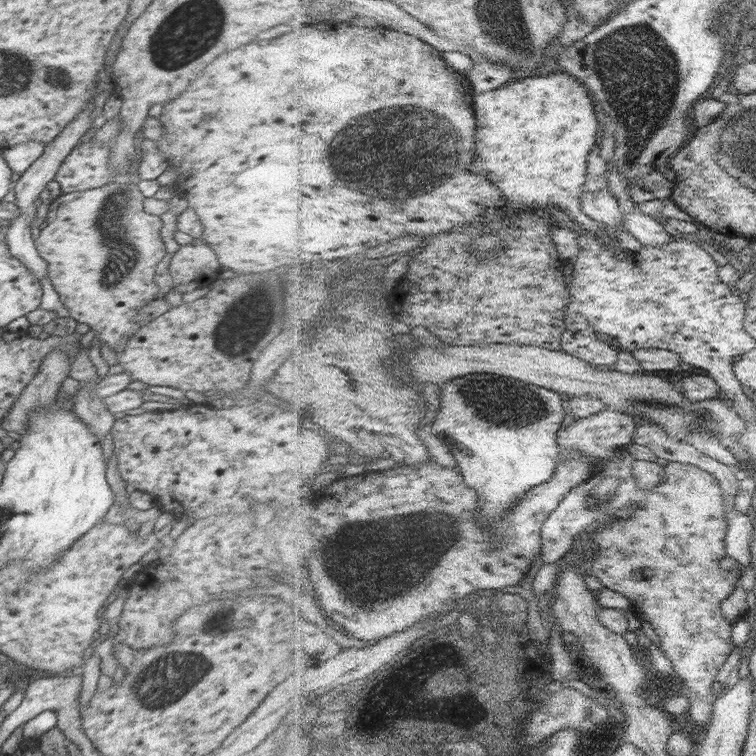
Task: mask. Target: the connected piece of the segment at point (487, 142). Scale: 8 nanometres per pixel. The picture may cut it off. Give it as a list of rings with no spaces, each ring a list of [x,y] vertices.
[[[568,74],[526,78],[518,84],[514,84],[513,80],[504,88],[476,96],[475,107],[480,122],[477,160],[480,162],[482,172],[498,188],[504,190],[504,196],[516,204],[542,204],[542,206],[560,204],[562,210],[570,210],[588,226],[586,228],[588,234],[593,236],[597,232],[602,236],[607,227],[584,210],[583,196],[586,190],[590,192],[608,190],[610,164],[602,156],[602,148],[597,146],[600,120],[596,114],[594,100],[590,98],[590,92],[582,81]]]

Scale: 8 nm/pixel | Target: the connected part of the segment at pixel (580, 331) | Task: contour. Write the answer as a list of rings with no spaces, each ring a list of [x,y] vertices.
[[[567,312],[566,328],[568,330],[562,336],[562,349],[566,353],[583,358],[593,365],[605,366],[605,369],[614,368],[620,360],[620,348],[600,340],[600,331],[586,315],[568,315]]]

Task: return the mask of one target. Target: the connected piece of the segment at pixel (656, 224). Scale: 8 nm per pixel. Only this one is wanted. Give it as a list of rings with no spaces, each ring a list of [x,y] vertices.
[[[637,204],[631,213],[625,214],[624,228],[643,246],[666,247],[677,239],[670,235],[661,223],[661,218],[648,216]]]

